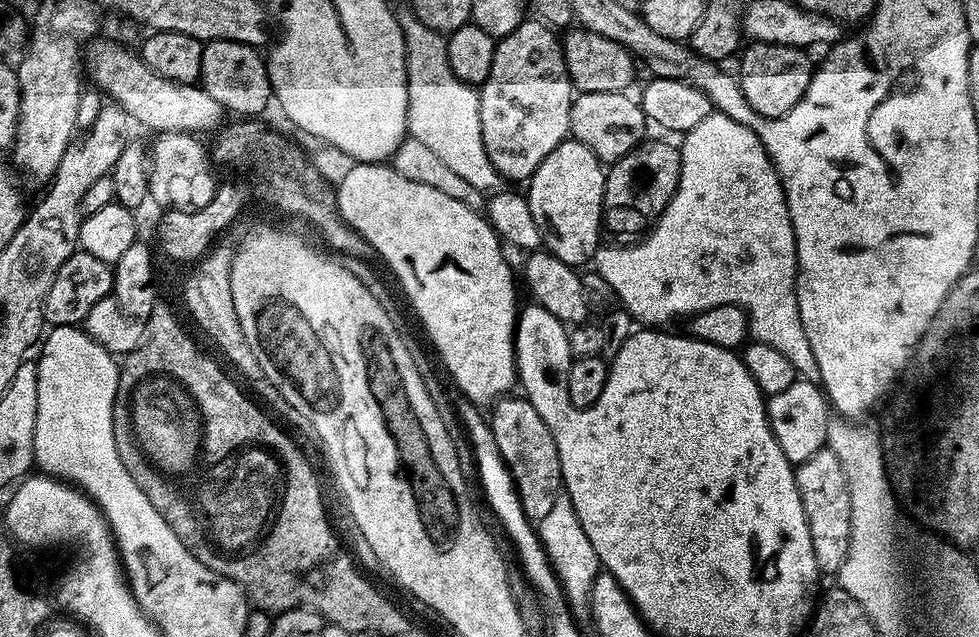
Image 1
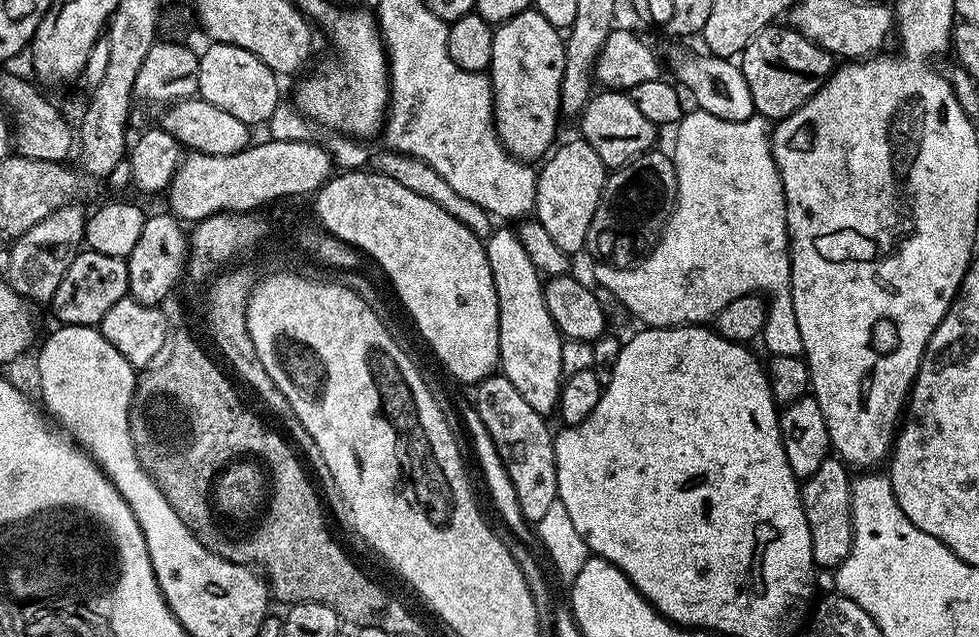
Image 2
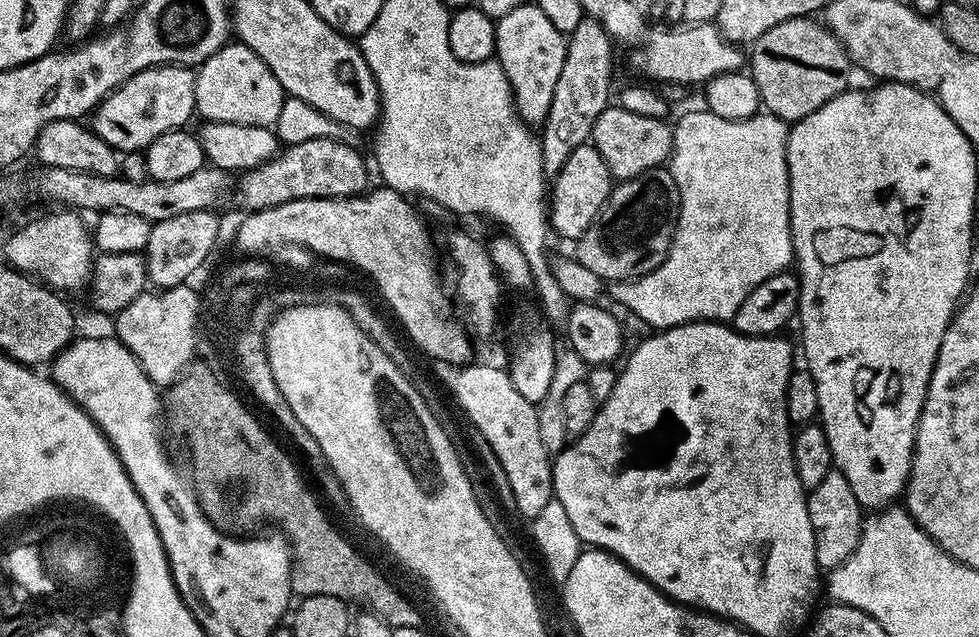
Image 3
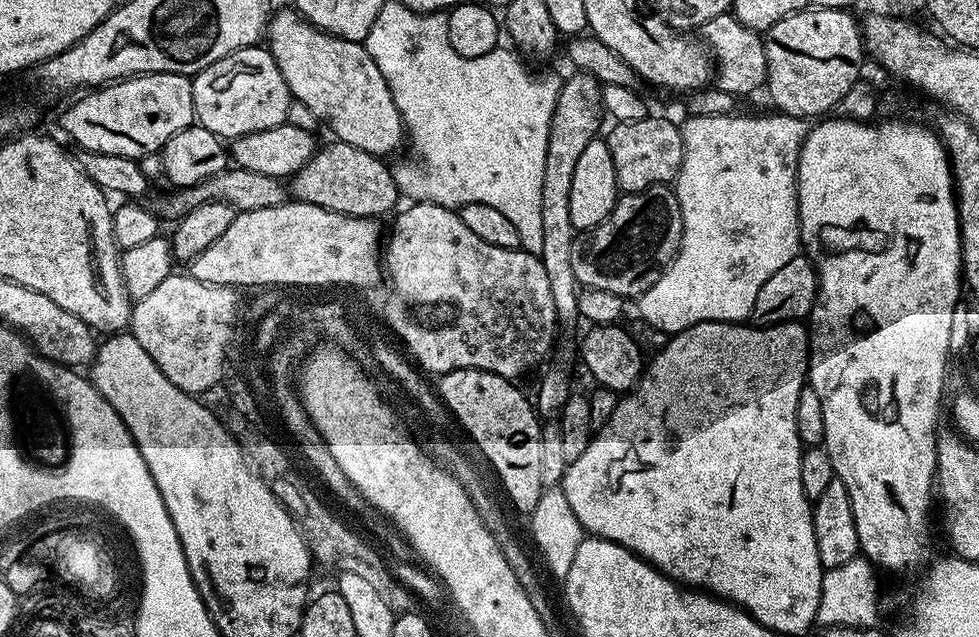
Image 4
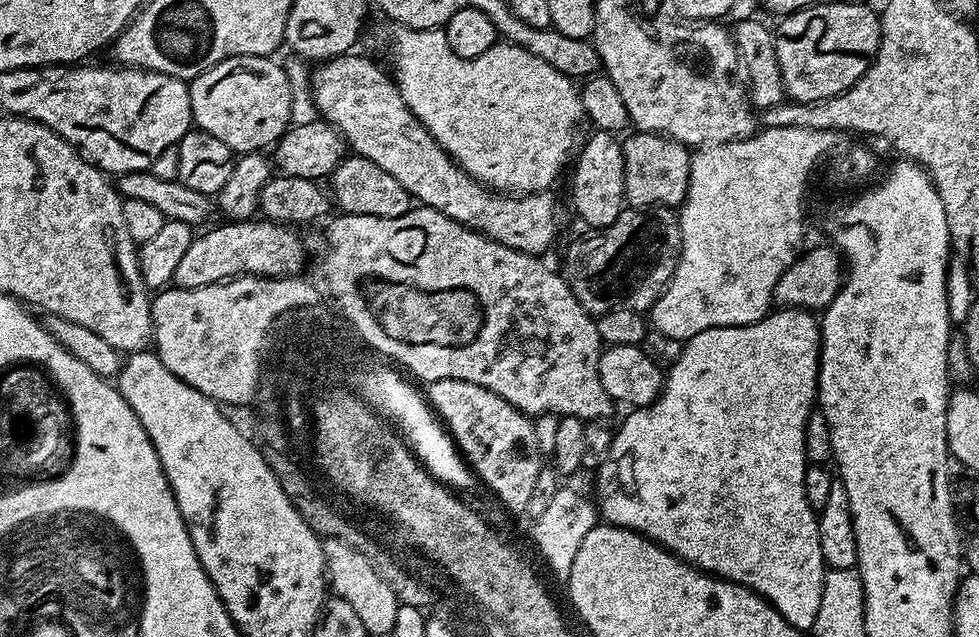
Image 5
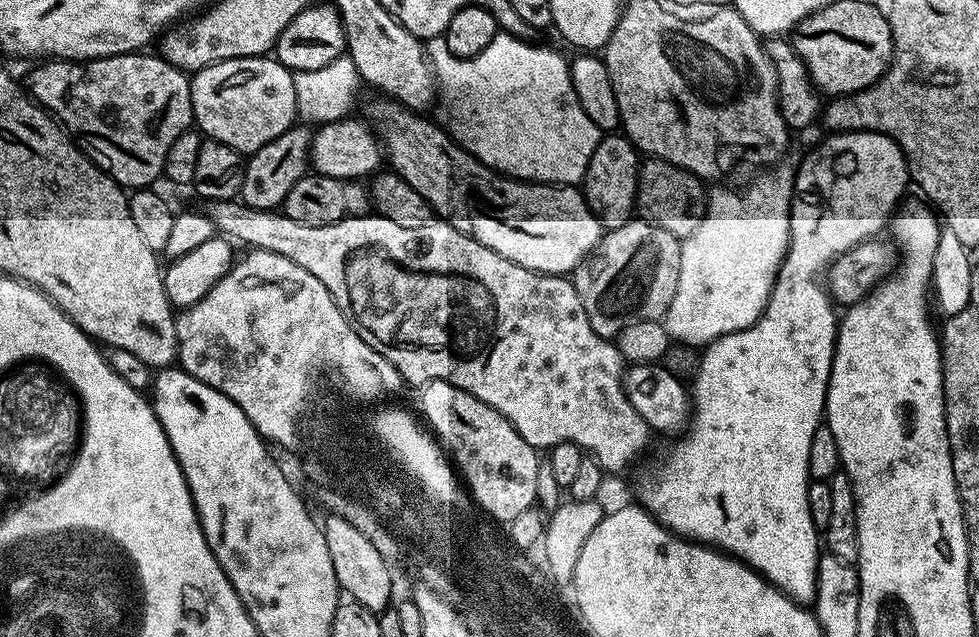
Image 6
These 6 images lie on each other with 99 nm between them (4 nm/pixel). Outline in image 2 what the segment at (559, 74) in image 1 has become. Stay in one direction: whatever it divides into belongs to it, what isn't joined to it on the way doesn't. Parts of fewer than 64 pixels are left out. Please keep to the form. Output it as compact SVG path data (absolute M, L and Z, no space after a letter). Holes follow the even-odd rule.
M519 12L495 29L490 69L492 118L496 121L496 137L500 144L516 159L539 161L547 157L557 143L556 127L562 120L560 91L565 66L565 37L561 29L550 26L540 12Z

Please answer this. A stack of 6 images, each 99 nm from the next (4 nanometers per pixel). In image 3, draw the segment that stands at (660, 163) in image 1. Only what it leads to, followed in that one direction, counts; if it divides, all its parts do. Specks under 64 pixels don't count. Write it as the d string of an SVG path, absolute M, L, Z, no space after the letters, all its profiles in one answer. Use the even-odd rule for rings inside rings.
M667 167L652 168L649 172L643 172L629 180L619 181L613 187L602 210L594 218L594 222L580 235L579 240L575 241L575 258L582 262L582 266L586 266L586 270L598 274L601 282L636 280L640 276L650 274L655 268L662 266L670 250L679 213L680 191Z

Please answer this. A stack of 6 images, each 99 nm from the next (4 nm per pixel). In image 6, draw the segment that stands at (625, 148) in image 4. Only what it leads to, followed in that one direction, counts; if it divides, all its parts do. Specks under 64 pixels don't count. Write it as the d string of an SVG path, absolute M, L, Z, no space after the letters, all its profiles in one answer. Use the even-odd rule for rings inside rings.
M648 158L641 163L636 191L636 212L643 219L649 220L654 226L662 226L662 230L670 230L670 234L683 238L698 230L705 211L706 188L699 176L665 160Z

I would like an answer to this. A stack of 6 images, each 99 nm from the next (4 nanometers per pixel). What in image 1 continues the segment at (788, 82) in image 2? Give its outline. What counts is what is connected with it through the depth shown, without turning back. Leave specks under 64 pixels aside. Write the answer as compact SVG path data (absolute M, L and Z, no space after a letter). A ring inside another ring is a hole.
M752 42L739 53L740 74L738 81L746 102L758 115L773 120L786 114L806 94L814 71L814 60L803 48L782 46L781 44L761 44ZM745 51L745 52L744 52ZM744 52L744 53L743 53Z

